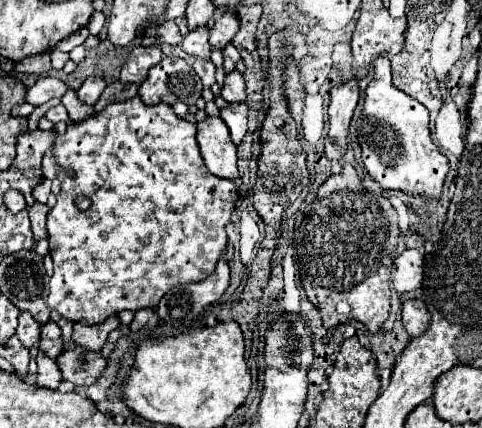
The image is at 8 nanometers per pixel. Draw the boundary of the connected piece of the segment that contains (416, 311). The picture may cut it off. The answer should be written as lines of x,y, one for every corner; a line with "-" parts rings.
406,299
402,303
402,321
404,321
408,335
414,337
414,335
420,335
426,331
428,323
430,323
430,315
420,299

